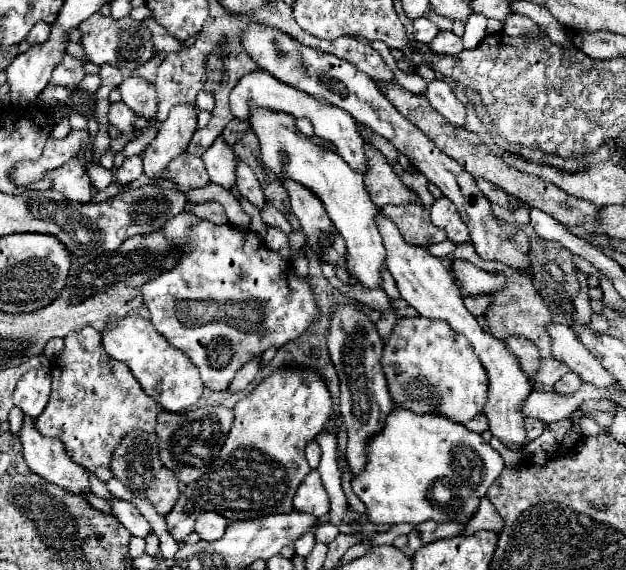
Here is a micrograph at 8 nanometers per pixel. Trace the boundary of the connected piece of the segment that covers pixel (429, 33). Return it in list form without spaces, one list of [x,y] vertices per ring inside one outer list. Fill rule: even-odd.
[[[417,18],[413,22],[413,38],[421,44],[429,44],[437,36],[439,28],[429,18]]]

